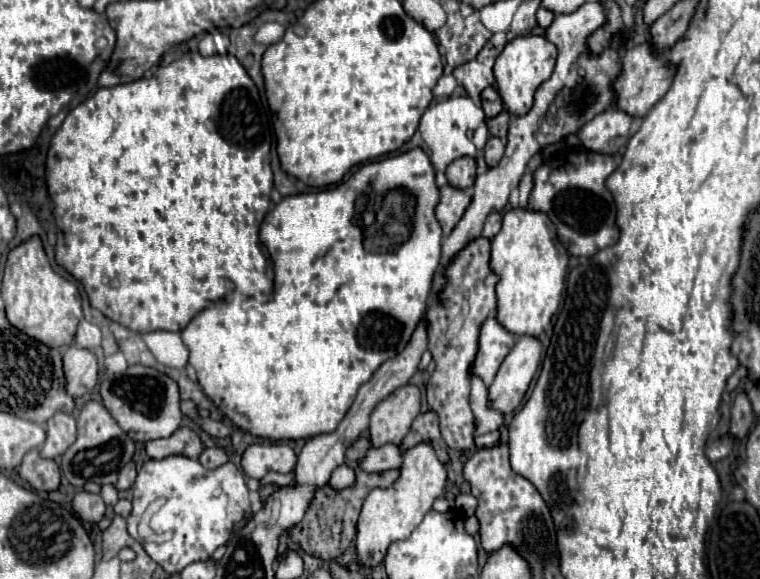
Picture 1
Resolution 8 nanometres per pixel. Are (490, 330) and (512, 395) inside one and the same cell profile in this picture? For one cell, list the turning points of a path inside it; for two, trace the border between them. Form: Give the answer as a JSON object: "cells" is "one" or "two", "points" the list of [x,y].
{"cells":"two","points":[[488,387],[492,385],[504,358],[514,347],[517,337]]}

